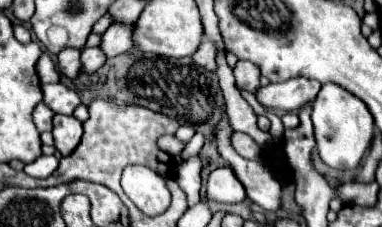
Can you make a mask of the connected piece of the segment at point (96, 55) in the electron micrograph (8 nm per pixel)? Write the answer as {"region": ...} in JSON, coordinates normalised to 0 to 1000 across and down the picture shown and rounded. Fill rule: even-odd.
{"region":[[[220,207],[215,216],[215,313],[220,322],[246,322],[272,286],[277,251],[262,207]]]}

